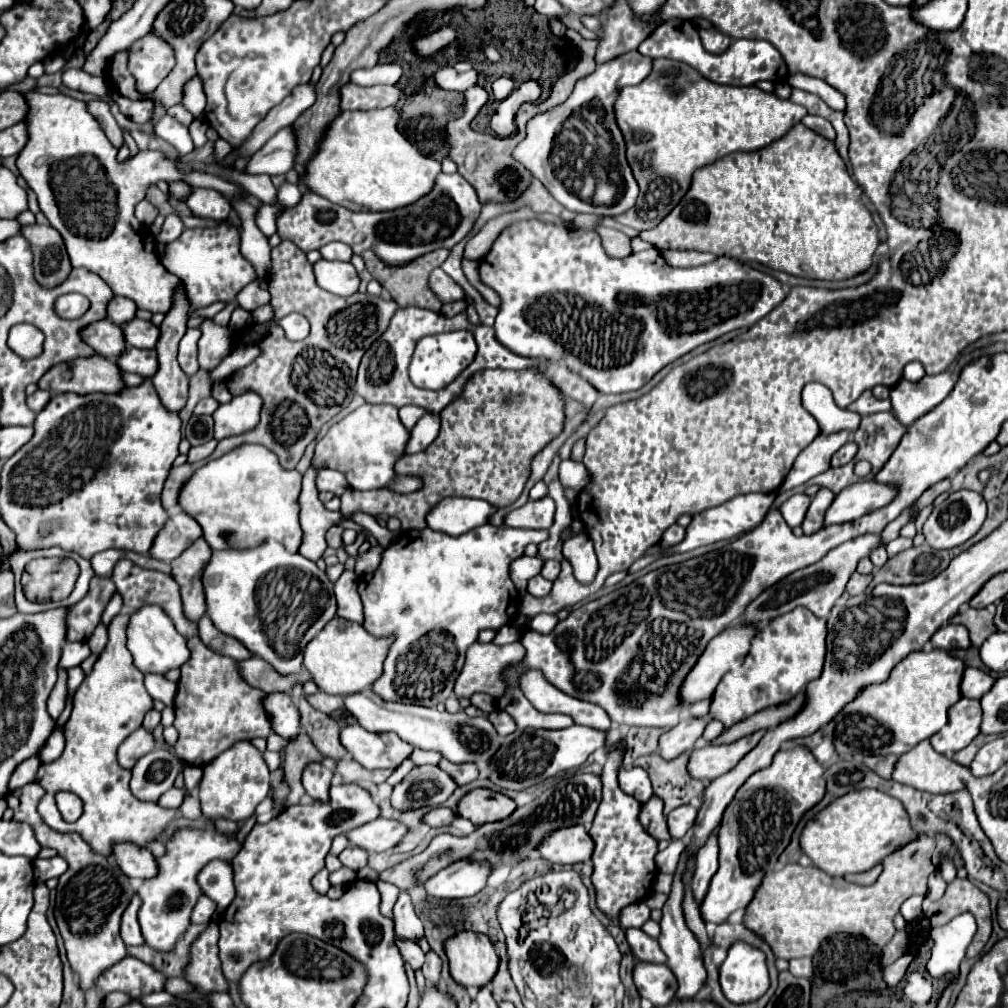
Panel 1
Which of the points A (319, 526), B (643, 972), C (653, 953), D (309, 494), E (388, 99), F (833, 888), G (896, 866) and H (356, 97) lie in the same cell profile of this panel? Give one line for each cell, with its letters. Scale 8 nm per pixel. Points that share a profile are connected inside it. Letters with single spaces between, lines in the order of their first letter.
A D
B
C
E H
F G

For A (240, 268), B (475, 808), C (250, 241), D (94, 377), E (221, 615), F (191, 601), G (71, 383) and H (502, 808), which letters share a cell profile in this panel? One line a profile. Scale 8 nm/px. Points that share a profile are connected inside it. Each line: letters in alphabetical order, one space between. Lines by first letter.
A
B H
C
D G
E
F

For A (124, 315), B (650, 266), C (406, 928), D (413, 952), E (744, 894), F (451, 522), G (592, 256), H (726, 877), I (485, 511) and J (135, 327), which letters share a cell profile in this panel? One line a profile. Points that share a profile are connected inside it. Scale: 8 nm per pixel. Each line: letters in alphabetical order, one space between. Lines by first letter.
A
B G
C
D
E H
F I
J

